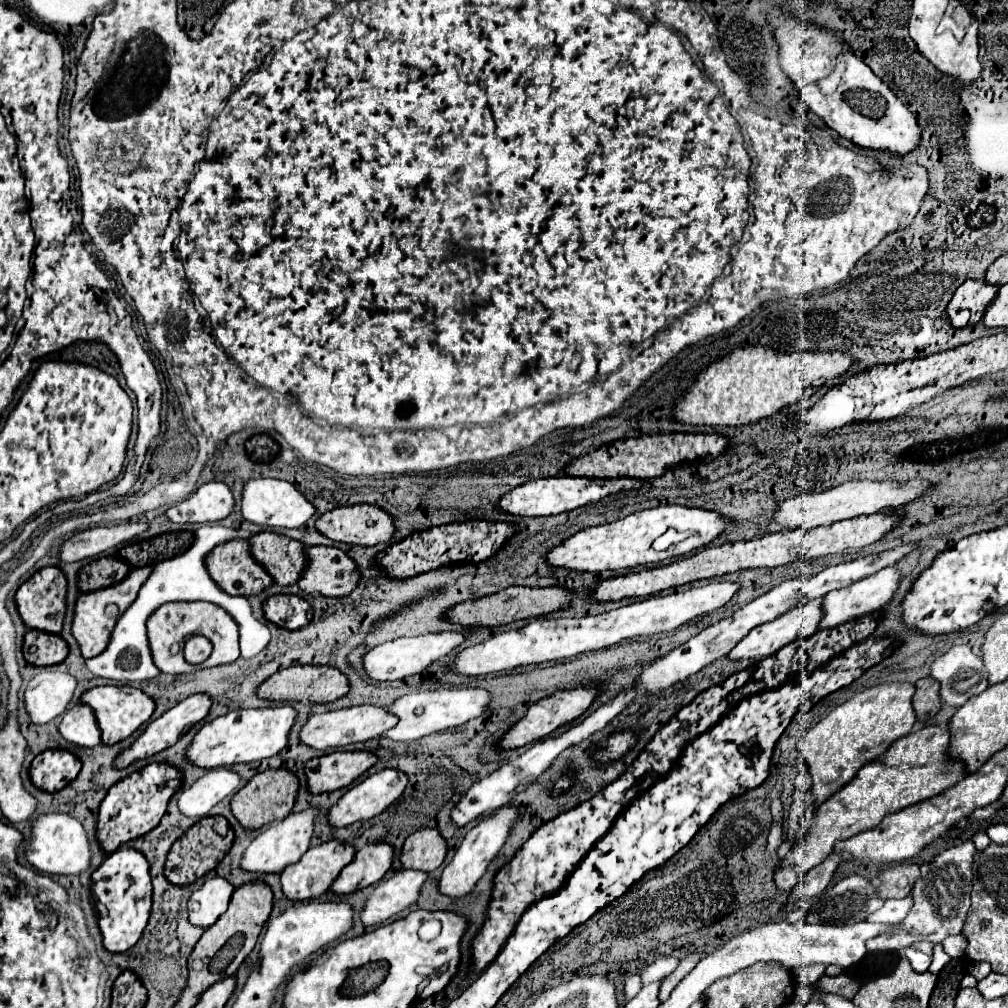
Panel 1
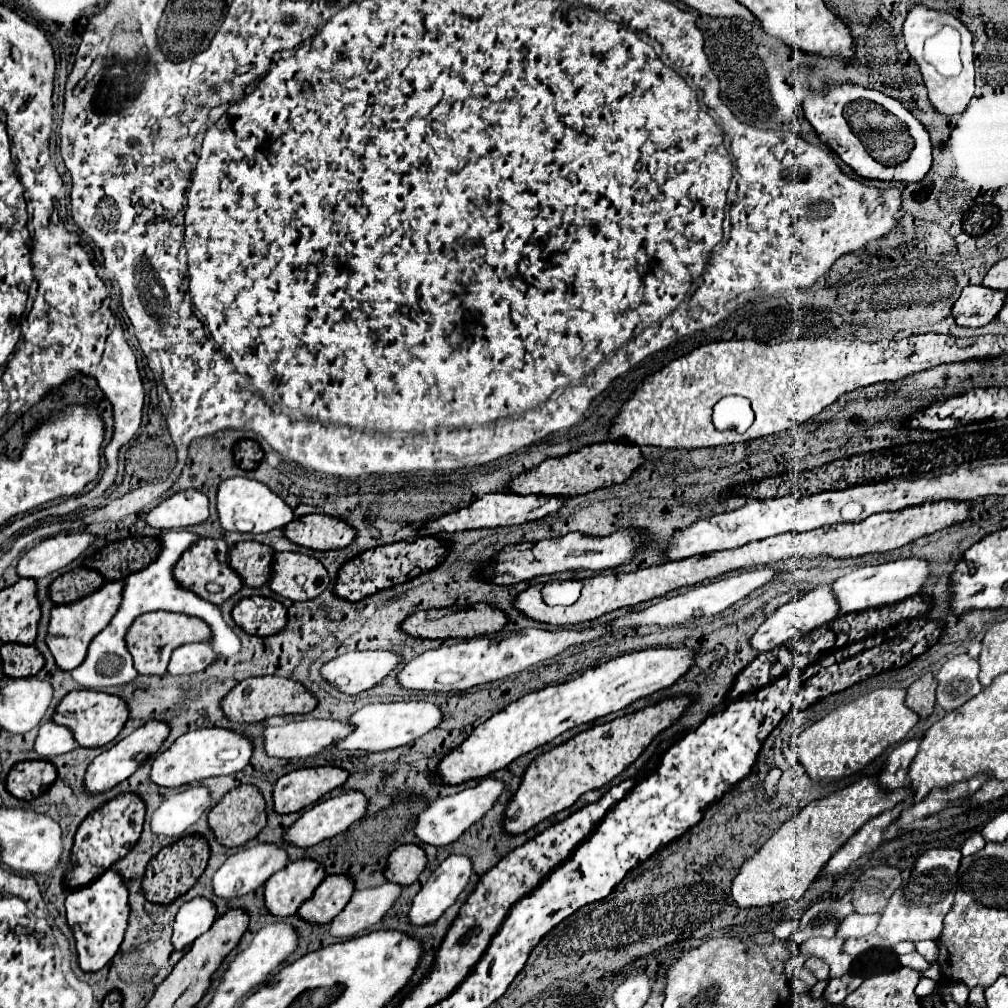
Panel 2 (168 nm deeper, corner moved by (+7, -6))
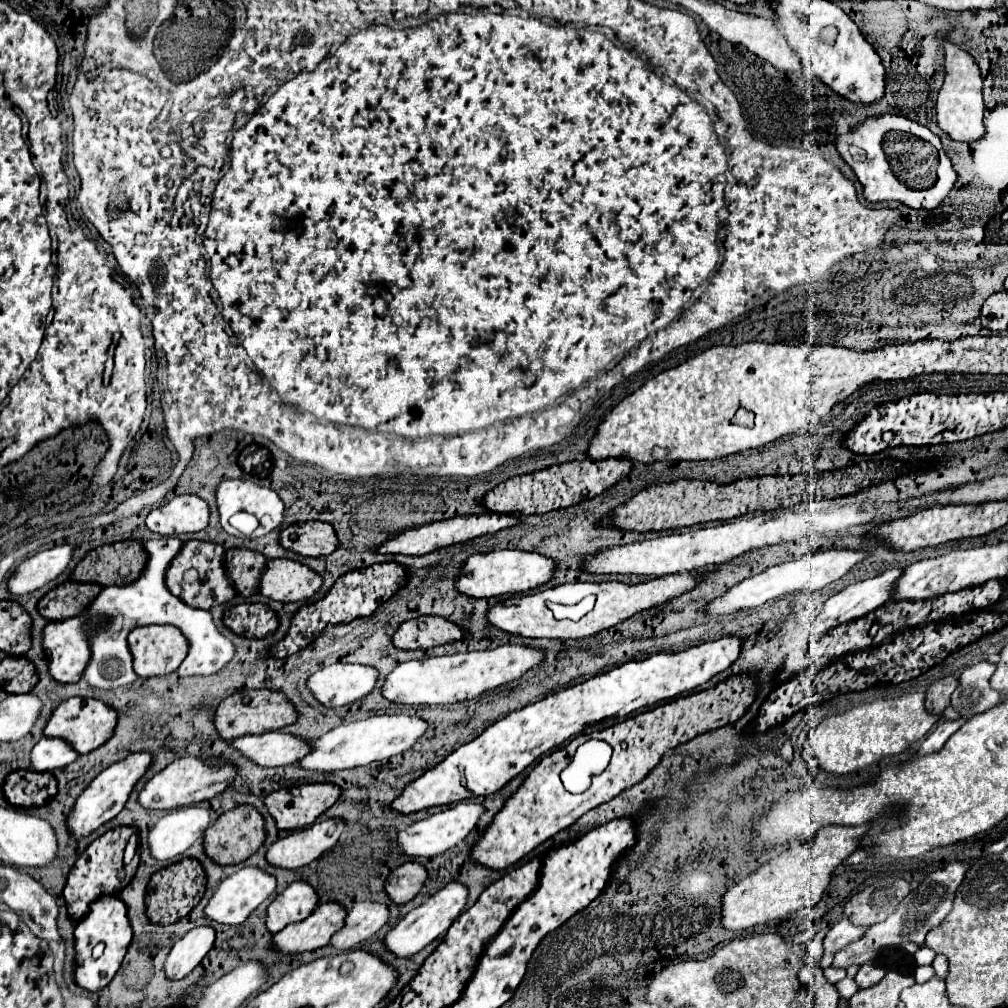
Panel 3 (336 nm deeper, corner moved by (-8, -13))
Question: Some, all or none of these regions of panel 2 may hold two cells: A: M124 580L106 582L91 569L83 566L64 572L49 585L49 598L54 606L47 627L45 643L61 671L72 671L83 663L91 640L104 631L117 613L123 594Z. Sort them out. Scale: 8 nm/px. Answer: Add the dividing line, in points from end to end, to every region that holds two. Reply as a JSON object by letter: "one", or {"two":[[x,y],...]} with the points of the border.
{"A":{"two":[[105,583],[85,596],[54,606]]}}

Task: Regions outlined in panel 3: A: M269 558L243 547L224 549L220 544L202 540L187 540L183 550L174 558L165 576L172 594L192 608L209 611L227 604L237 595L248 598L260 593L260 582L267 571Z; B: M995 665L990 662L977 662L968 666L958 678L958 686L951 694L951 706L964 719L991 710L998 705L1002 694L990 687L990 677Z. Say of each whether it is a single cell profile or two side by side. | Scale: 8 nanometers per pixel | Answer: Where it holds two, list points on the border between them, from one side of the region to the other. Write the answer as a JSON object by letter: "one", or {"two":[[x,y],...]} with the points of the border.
{"A":{"two":[[227,549],[224,556],[224,565],[227,576],[235,587],[237,594]]},"B":"one"}

